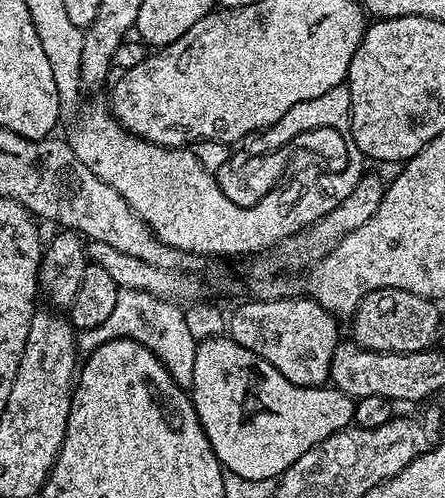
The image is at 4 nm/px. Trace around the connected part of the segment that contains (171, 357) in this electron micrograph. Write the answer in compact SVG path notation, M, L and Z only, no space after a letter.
M121 288L118 302L110 318L106 318L102 326L77 331L76 347L81 353L87 354L111 340L133 340L146 346L146 350L150 350L161 360L180 388L191 389L194 378L194 354L198 342L186 326L185 309L171 304L172 302L171 299L161 298L142 290Z

